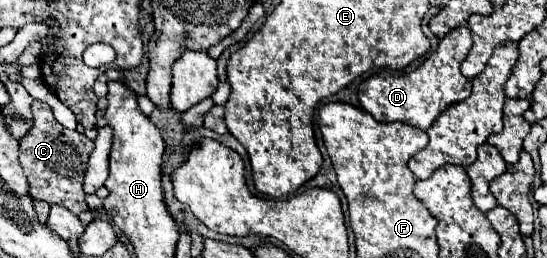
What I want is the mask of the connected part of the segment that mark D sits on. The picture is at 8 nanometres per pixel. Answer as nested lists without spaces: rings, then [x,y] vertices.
[[[458,26],[440,40],[436,52],[430,54],[416,70],[404,74],[394,74],[384,70],[366,78],[358,88],[360,106],[368,114],[372,114],[374,120],[378,122],[404,122],[428,130],[444,108],[462,102],[470,96],[472,82],[464,78],[460,72],[460,64],[466,58],[470,46],[472,46],[470,30],[466,26]]]

